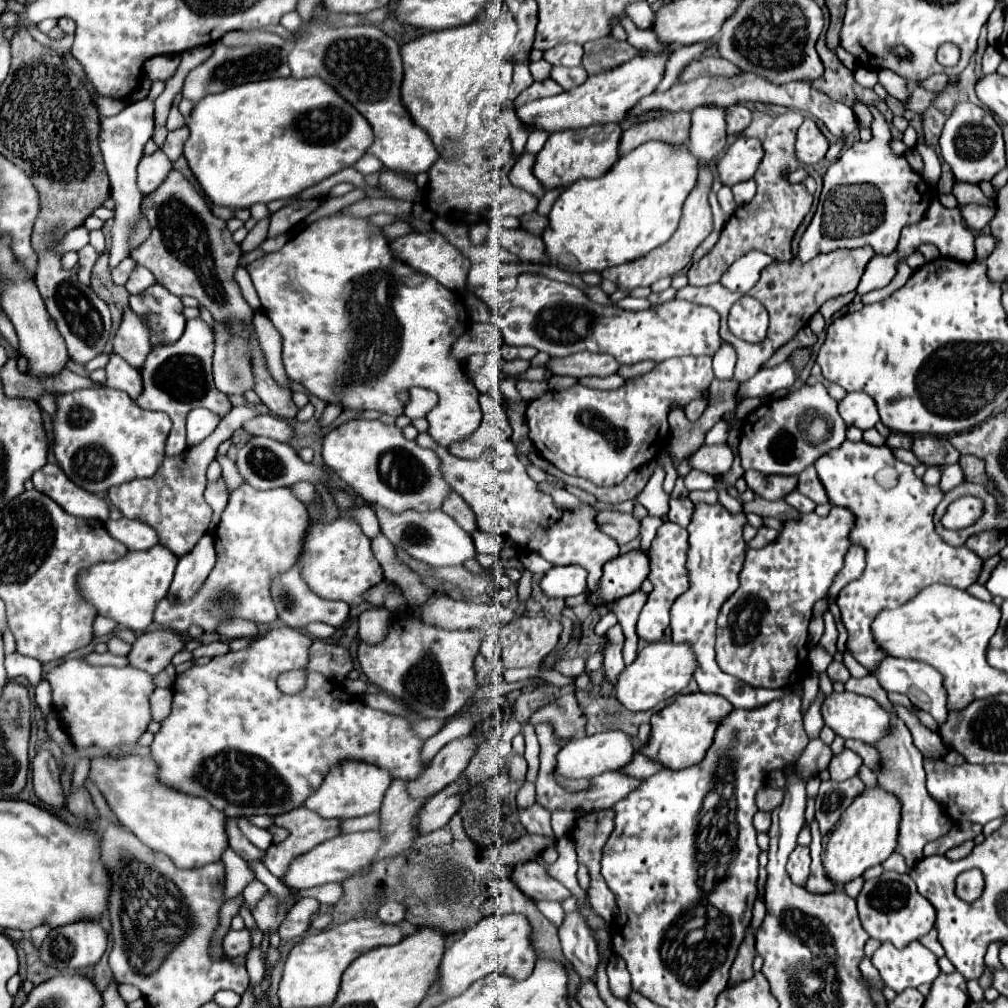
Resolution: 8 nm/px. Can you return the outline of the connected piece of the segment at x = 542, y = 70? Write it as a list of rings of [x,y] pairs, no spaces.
[[[541,59],[541,61],[537,61],[537,63],[531,63],[529,69],[531,69],[533,79],[535,79],[535,81],[541,81],[541,79],[547,79],[547,77],[549,77],[551,65],[549,65],[545,59]]]

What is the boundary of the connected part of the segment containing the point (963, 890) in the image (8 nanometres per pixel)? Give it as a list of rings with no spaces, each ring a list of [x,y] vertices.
[[[967,871],[957,879],[957,895],[961,899],[977,899],[983,891],[983,875],[979,871]]]

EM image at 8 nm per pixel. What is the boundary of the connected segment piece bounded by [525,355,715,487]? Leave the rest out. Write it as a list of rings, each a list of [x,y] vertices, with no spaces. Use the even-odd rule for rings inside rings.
[[[701,355],[701,357],[683,357],[683,359],[669,359],[659,363],[651,373],[633,377],[623,387],[613,391],[601,391],[591,389],[585,385],[573,385],[567,391],[547,391],[539,399],[531,401],[525,419],[529,427],[529,437],[539,451],[543,459],[553,463],[559,471],[575,477],[589,479],[591,483],[599,487],[613,487],[621,483],[633,469],[645,465],[659,453],[669,439],[669,425],[667,425],[667,413],[671,401],[679,401],[681,407],[691,401],[699,399],[701,391],[709,387],[713,381],[713,357]]]

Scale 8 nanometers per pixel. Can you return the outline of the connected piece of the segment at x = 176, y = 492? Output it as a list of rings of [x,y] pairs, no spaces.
[[[233,407],[231,413],[219,421],[219,425],[215,427],[215,431],[209,437],[205,437],[201,443],[197,443],[189,449],[189,457],[187,457],[187,453],[181,453],[175,457],[165,457],[153,477],[133,479],[129,483],[111,487],[107,491],[109,501],[127,519],[141,519],[141,521],[149,523],[151,527],[157,527],[161,545],[169,547],[177,557],[183,557],[185,551],[191,551],[191,547],[195,547],[195,543],[207,533],[209,523],[211,523],[211,507],[203,499],[203,491],[205,491],[205,483],[207,483],[207,479],[205,479],[207,465],[215,459],[217,447],[225,439],[229,439],[241,427],[241,423],[245,423],[247,419],[251,419],[255,415],[257,415],[255,409]]]

